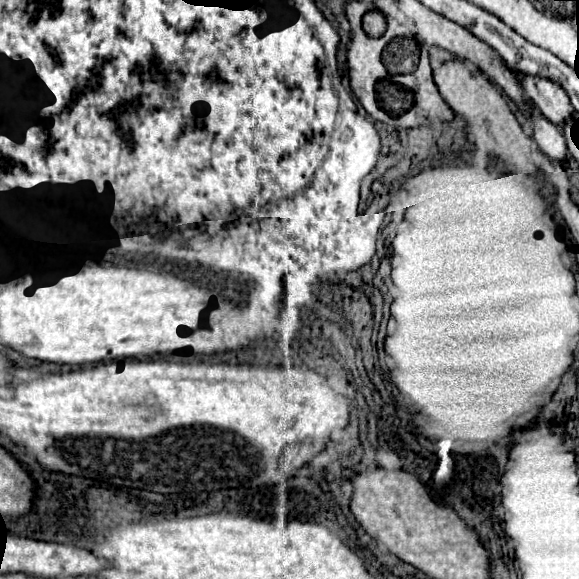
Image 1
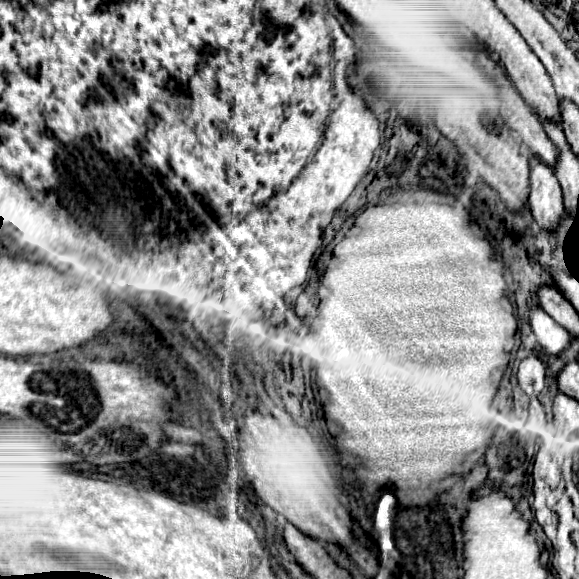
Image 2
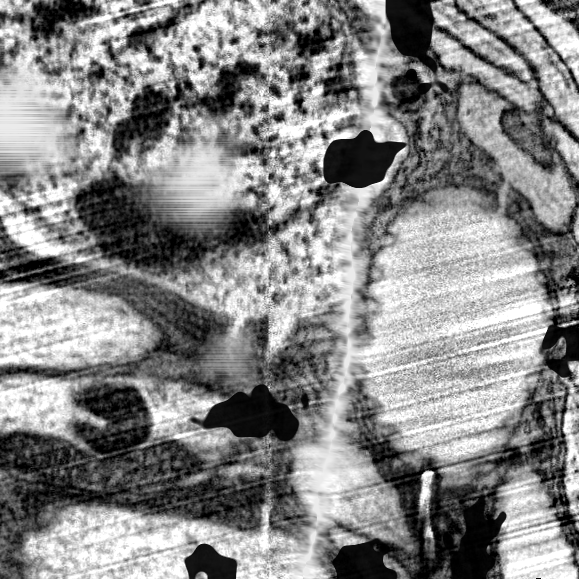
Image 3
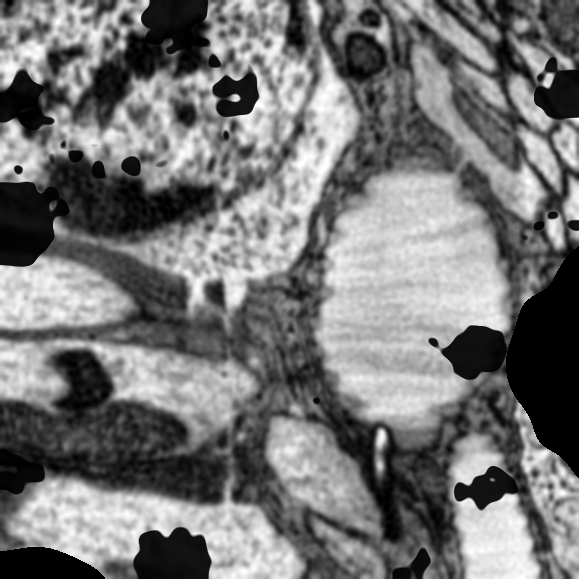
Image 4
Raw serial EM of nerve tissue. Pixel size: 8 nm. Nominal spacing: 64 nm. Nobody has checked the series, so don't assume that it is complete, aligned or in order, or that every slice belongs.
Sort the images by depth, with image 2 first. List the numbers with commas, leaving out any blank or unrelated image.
2, 3, 4, 1

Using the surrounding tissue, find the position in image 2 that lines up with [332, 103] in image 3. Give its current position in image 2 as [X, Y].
[303, 90]

